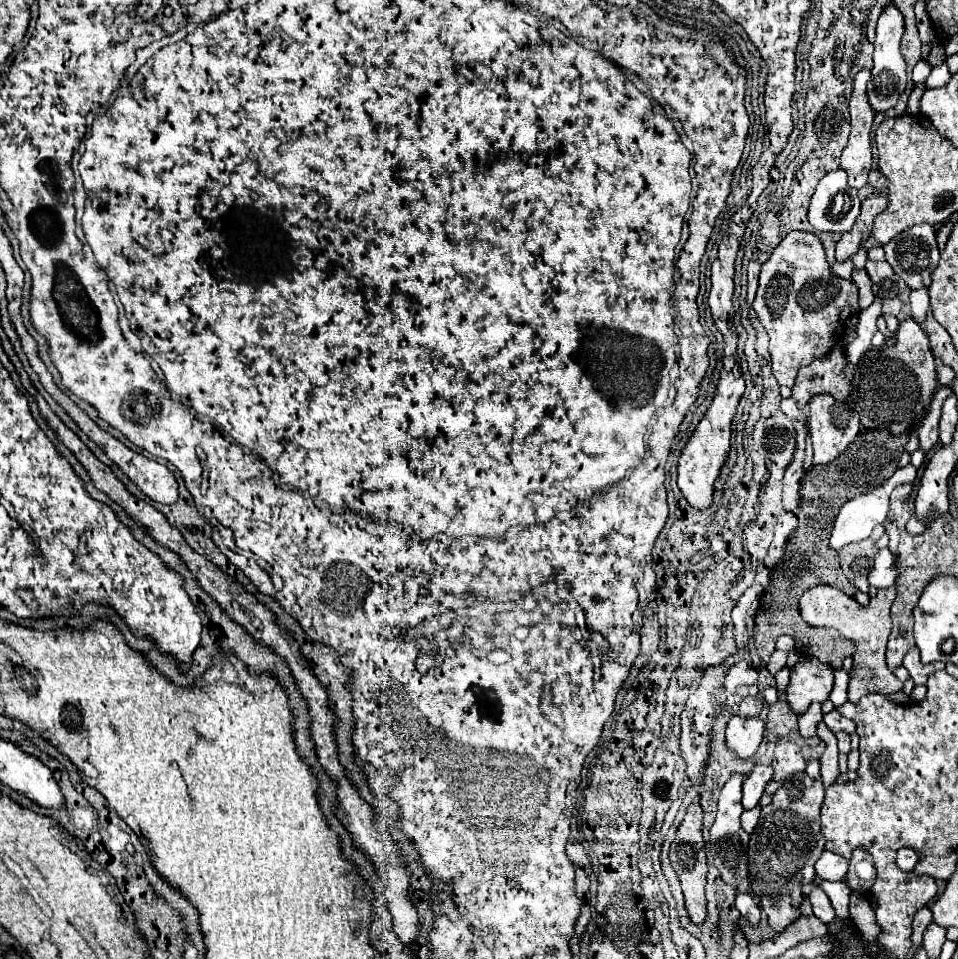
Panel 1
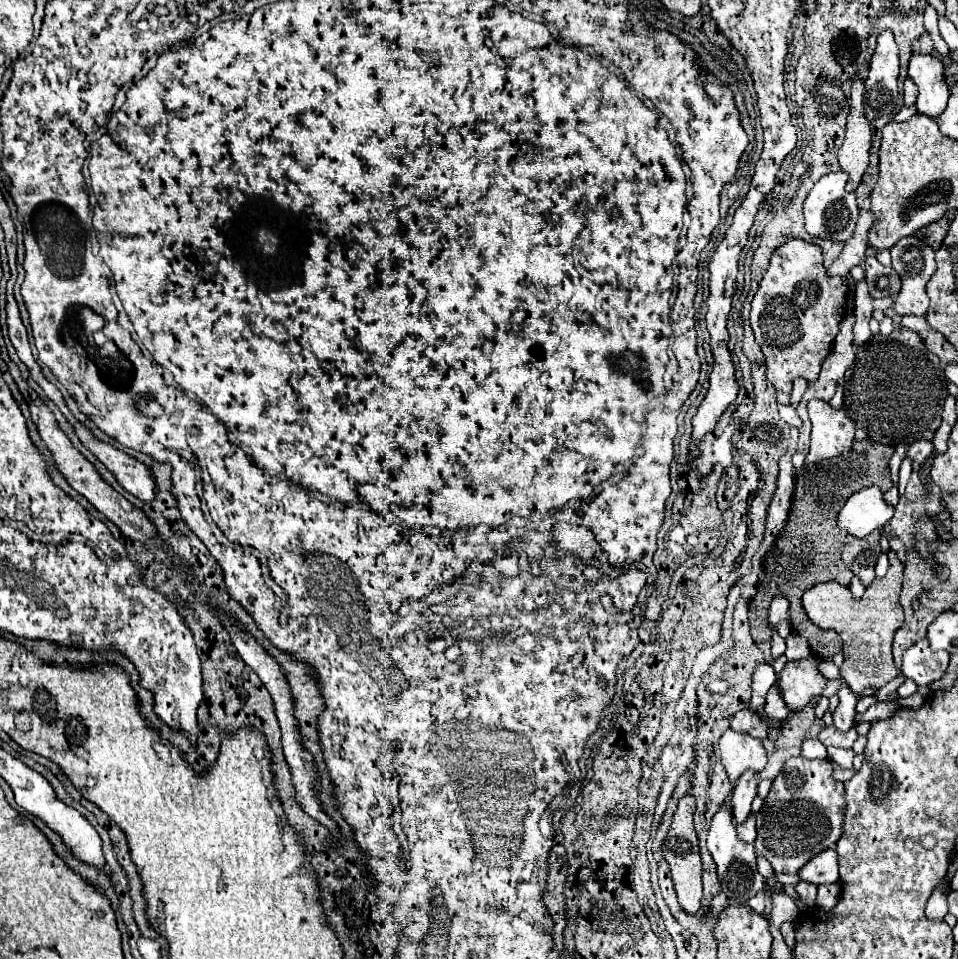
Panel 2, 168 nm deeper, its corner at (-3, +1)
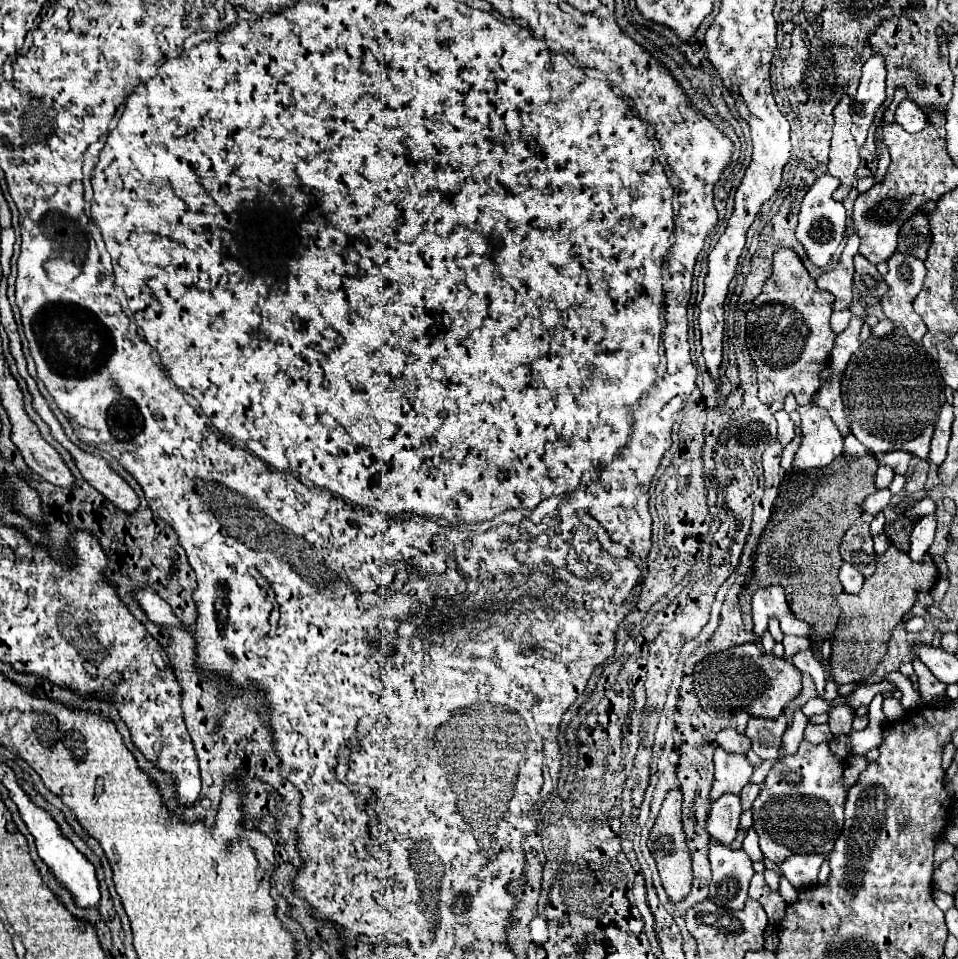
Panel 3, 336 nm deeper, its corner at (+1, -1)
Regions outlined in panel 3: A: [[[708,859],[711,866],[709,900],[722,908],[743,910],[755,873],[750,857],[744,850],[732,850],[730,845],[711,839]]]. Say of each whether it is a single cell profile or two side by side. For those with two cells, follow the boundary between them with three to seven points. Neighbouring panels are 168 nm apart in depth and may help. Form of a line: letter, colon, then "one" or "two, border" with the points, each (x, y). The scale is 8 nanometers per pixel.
A: one

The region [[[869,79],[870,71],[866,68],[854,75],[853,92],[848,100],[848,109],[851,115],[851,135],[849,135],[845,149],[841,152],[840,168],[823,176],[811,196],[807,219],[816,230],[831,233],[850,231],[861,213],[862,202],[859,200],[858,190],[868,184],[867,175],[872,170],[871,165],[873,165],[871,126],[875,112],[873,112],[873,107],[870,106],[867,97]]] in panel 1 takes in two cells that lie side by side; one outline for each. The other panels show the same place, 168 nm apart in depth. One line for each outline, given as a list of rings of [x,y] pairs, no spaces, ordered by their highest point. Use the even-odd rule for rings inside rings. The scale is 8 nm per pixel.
[[[866,68],[854,75],[853,92],[848,100],[851,135],[840,157],[840,168],[846,171],[849,186],[857,190],[868,184],[867,175],[873,165],[871,126],[875,112],[867,97],[869,79],[870,71]]]
[[[844,169],[820,179],[810,199],[807,219],[819,231],[844,233],[853,228],[861,213],[858,190],[850,187]]]

